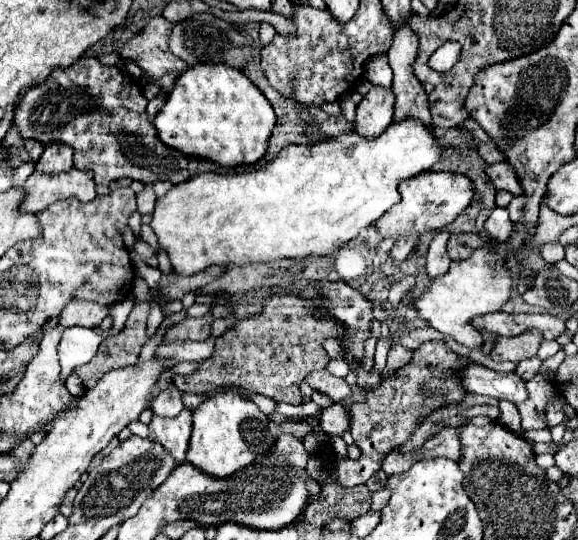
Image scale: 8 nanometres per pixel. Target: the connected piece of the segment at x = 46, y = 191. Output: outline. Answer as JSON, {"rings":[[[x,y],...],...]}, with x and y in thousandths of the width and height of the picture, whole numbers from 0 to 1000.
{"rings":[[[123,311],[119,319],[106,322],[71,322],[57,319],[43,344],[43,367],[33,378],[33,393],[71,393],[85,378],[99,370],[133,367],[137,374],[154,374],[168,363],[161,322],[151,315]]]}

